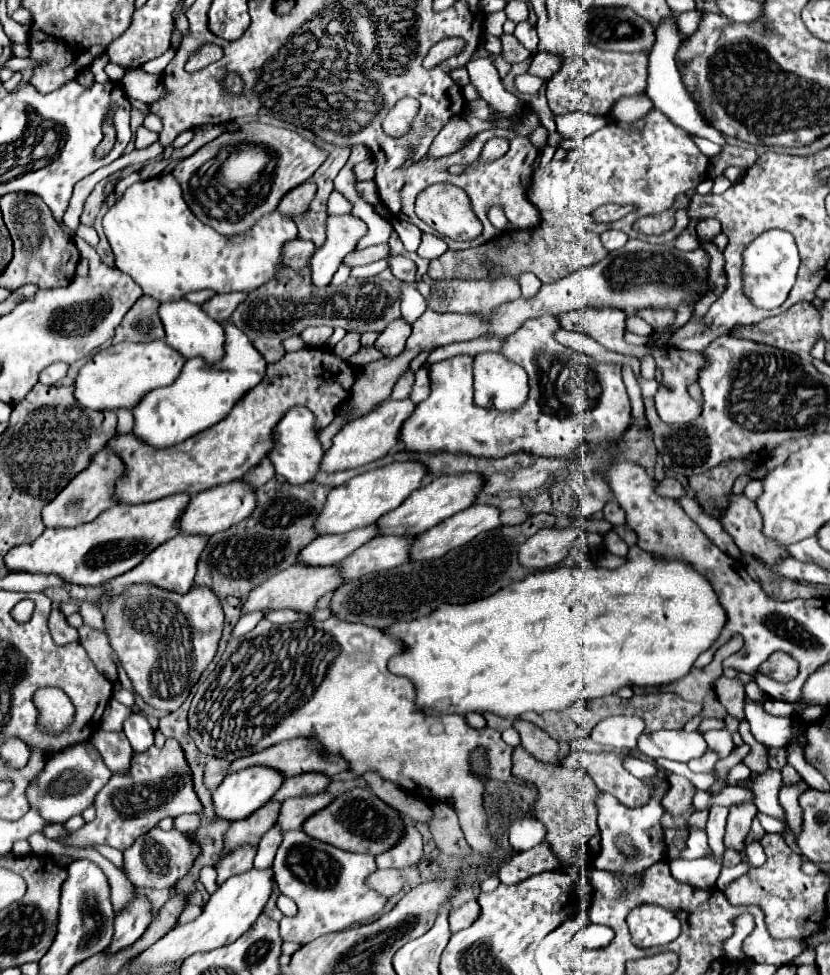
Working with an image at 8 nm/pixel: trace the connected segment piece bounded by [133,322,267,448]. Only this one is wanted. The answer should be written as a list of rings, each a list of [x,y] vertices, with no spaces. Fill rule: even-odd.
[[[225,322],[223,324],[225,328],[225,354],[219,362],[215,364],[209,364],[205,362],[201,356],[199,358],[191,358],[187,360],[185,368],[181,370],[179,378],[171,384],[171,386],[165,386],[165,388],[157,388],[149,394],[145,394],[145,400],[141,400],[135,408],[133,408],[133,414],[135,414],[135,430],[133,434],[139,436],[141,440],[145,440],[147,444],[155,446],[155,448],[167,448],[167,446],[175,446],[211,426],[215,426],[217,422],[221,422],[229,412],[231,408],[253,388],[257,386],[257,382],[261,382],[261,378],[265,376],[265,368],[267,368],[267,362],[265,358],[261,358],[261,354],[255,350],[255,346],[249,342],[249,338],[231,322]]]

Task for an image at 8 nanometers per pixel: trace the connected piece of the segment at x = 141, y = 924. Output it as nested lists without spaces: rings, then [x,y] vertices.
[[[135,896],[131,906],[127,910],[123,910],[115,918],[113,940],[103,952],[107,956],[113,956],[119,950],[123,950],[123,948],[131,946],[133,942],[137,942],[141,938],[141,934],[147,930],[149,920],[151,920],[151,906],[149,906],[149,902],[145,898]]]

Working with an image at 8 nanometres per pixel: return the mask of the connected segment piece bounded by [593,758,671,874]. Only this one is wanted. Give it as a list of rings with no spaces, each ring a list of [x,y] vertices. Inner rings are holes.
[[[633,758],[633,772],[639,780],[647,780],[649,784],[653,784],[653,792],[651,798],[639,806],[639,808],[627,808],[623,804],[597,804],[599,808],[599,830],[601,830],[601,838],[603,838],[603,848],[601,854],[597,854],[597,858],[593,860],[593,866],[597,870],[607,870],[607,872],[621,872],[621,870],[631,870],[633,866],[639,868],[639,872],[643,874],[649,866],[653,866],[655,862],[665,860],[667,856],[667,846],[663,840],[663,828],[661,828],[661,816],[665,814],[665,808],[661,806],[663,796],[669,792],[669,782],[657,778],[657,768],[651,762],[645,762],[641,758]],[[617,834],[629,834],[629,838],[633,840],[633,844],[641,850],[641,858],[637,862],[631,862],[629,866],[625,866],[625,860],[621,858],[621,854],[617,854],[614,839]]]

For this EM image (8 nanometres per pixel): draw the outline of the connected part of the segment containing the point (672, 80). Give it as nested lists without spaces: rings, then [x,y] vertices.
[[[663,20],[659,26],[657,26],[657,42],[653,46],[653,52],[649,56],[649,86],[647,86],[647,96],[651,98],[653,102],[653,108],[659,110],[661,114],[669,116],[673,120],[675,126],[681,126],[685,132],[691,132],[693,136],[701,136],[701,138],[707,138],[719,146],[728,145],[727,141],[717,130],[713,130],[713,126],[705,124],[703,116],[697,112],[697,106],[693,102],[693,98],[685,92],[685,86],[681,82],[681,76],[679,76],[679,70],[675,66],[675,52],[681,44],[681,36],[677,32],[677,26],[673,24],[673,20]]]

